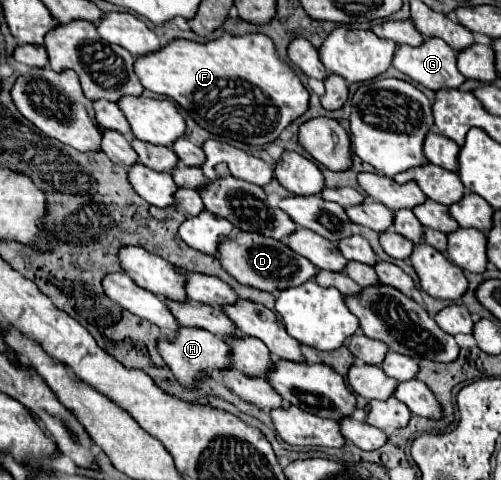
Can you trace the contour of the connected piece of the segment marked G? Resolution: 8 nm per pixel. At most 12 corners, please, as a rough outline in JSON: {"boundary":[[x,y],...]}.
{"boundary":[[425,37],[399,45],[395,69],[433,91],[465,81],[455,51]]}

